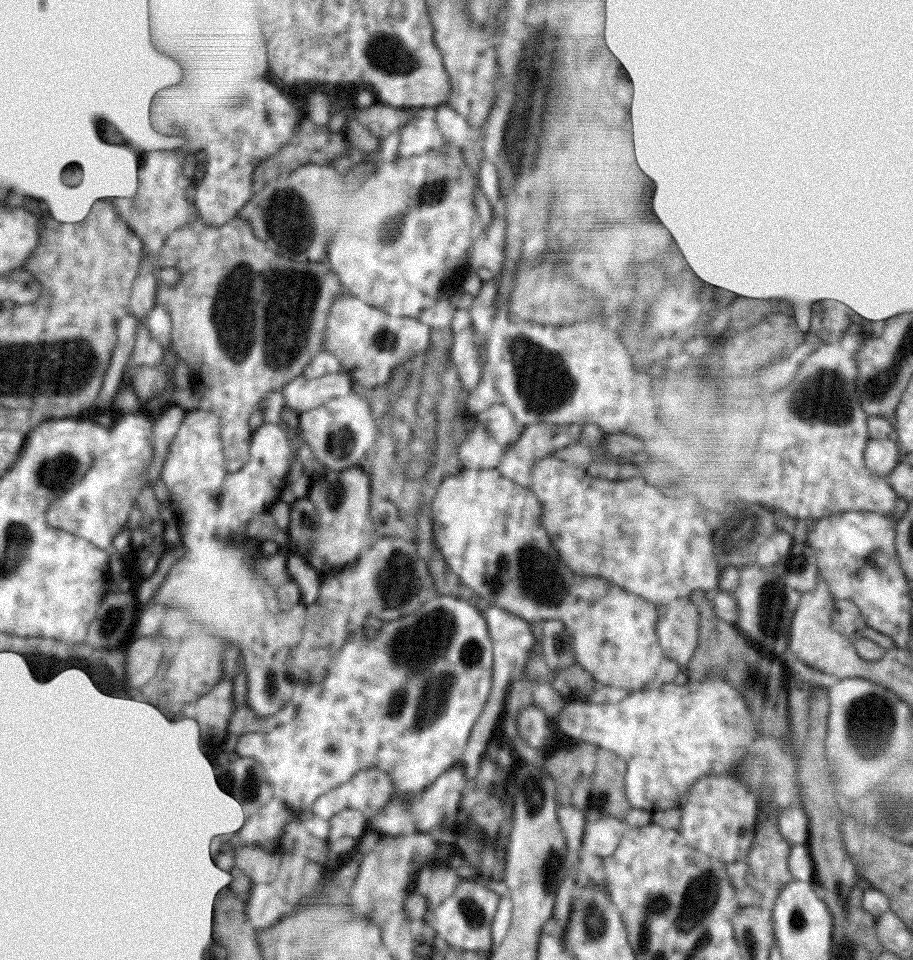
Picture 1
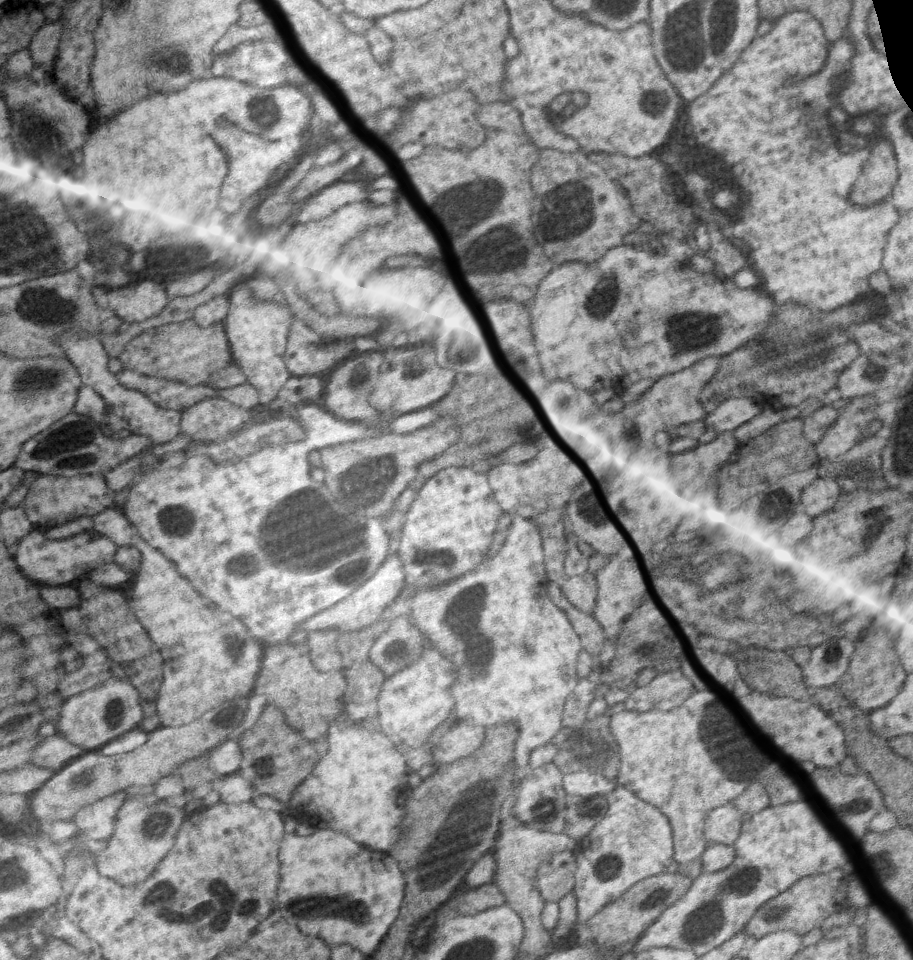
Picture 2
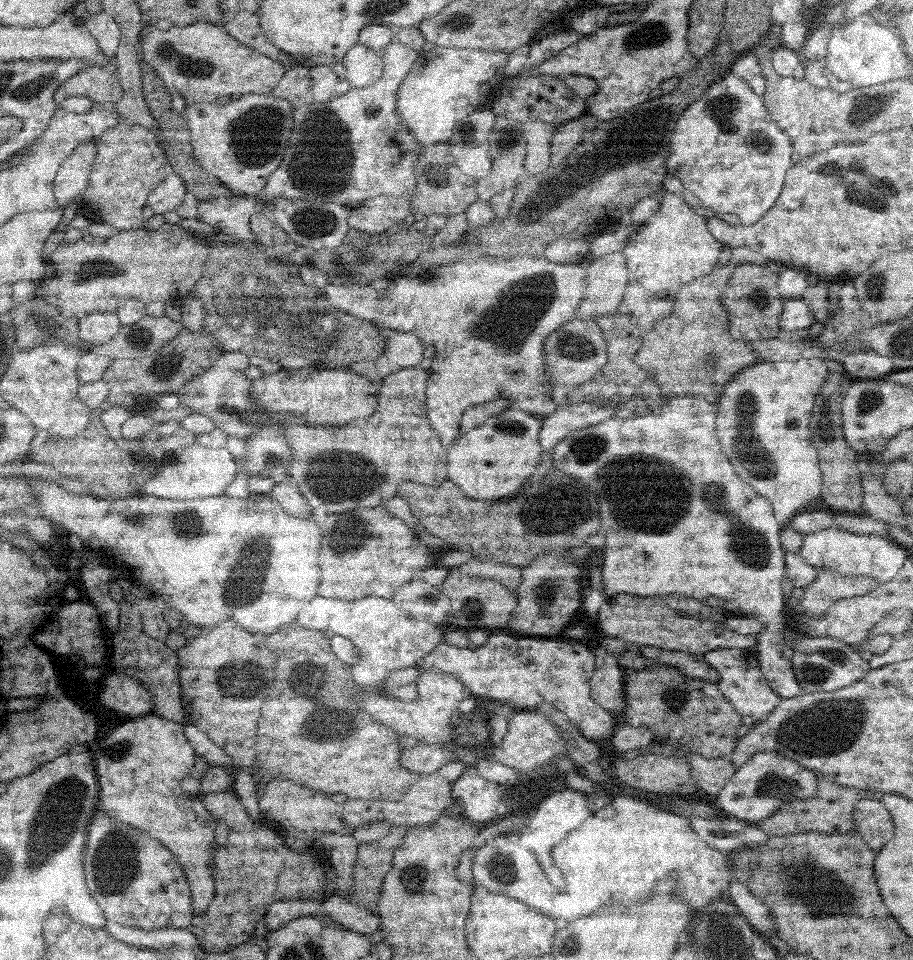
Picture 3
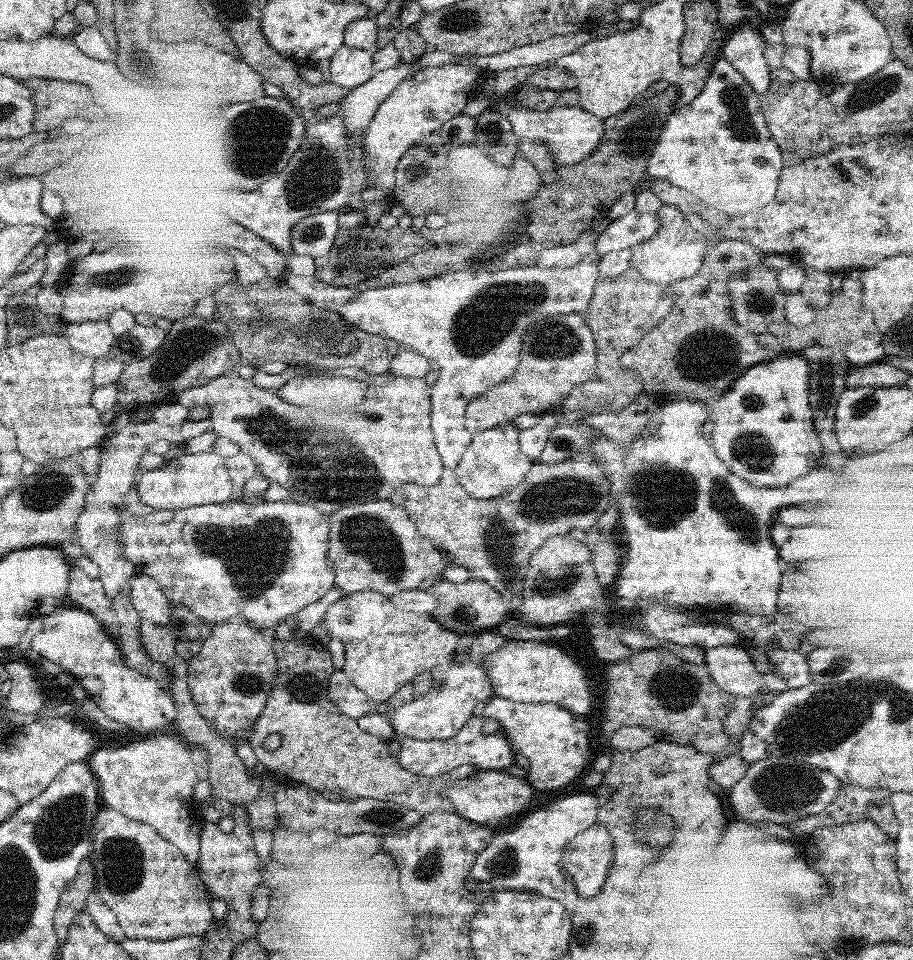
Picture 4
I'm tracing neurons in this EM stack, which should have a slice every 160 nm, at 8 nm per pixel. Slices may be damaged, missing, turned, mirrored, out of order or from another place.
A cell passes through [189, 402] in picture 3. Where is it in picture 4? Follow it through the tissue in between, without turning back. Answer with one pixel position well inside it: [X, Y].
[331, 462]

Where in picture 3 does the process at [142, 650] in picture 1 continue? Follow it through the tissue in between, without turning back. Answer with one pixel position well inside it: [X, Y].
[712, 774]

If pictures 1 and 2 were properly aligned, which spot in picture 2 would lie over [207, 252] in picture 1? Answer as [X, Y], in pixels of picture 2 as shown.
[500, 152]

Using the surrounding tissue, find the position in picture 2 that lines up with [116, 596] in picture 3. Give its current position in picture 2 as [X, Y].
[712, 250]

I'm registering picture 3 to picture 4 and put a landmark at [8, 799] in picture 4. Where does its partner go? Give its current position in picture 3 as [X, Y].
[1, 788]

